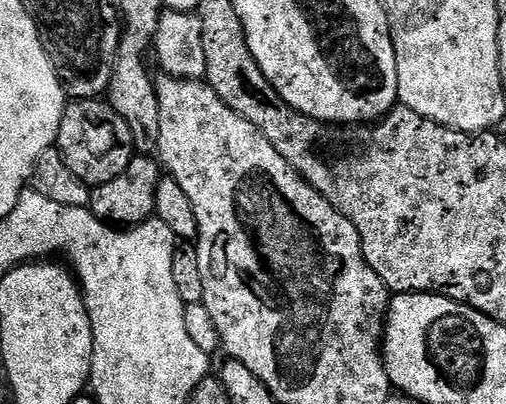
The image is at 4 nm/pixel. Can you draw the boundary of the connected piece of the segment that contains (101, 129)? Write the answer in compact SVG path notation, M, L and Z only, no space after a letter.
M106 99L71 100L60 123L56 147L64 155L64 163L68 163L74 174L80 175L83 183L91 187L112 183L116 175L124 175L124 167L128 167L136 155L128 123L116 115Z

